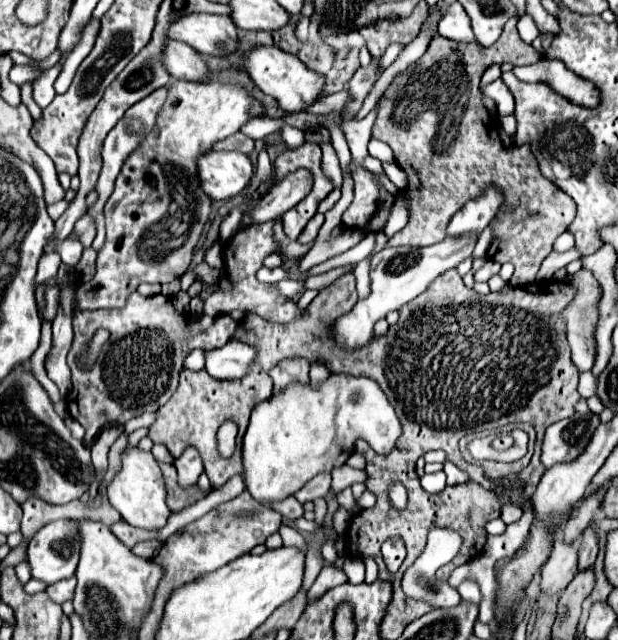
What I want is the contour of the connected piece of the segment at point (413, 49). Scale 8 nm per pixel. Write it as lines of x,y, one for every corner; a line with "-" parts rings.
419,35
413,43
409,43
409,45
401,51
401,55
397,57
397,61
393,61
393,63
381,73
381,77
375,81
373,89
369,91
369,97
365,97
365,103
363,103
363,109
361,109
359,115
357,115
357,121
363,119
363,117
377,105
381,93
389,87
389,83
393,81
393,77
395,77
397,73
403,73
411,63
415,63
415,61
425,53
427,41
429,41
427,37
429,37
429,35

